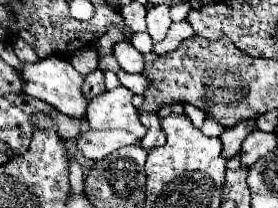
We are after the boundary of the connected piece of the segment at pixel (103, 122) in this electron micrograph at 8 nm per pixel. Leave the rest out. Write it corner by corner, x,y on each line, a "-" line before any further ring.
118,86
116,90
92,98
86,110
88,126
98,130
126,130
142,138
144,126
140,124
138,110
132,106
132,96
128,88

